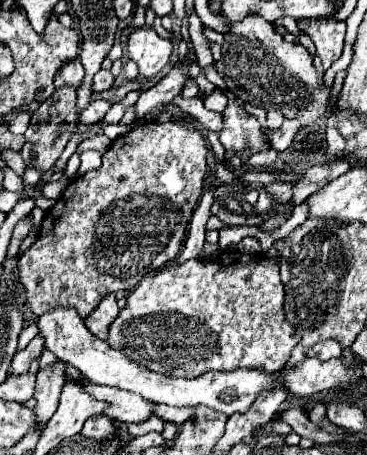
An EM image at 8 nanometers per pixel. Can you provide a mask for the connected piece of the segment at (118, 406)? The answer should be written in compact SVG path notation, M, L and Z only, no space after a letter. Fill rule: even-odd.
M67 367L67 377L75 377L81 379L87 385L87 391L97 397L99 401L107 401L111 407L103 411L103 415L121 421L121 423L137 423L137 421L147 421L153 415L153 407L155 403L145 401L143 397L139 397L137 393L131 391L123 391L123 389L115 389L115 387L107 387L107 385L95 385L89 383L75 367Z

